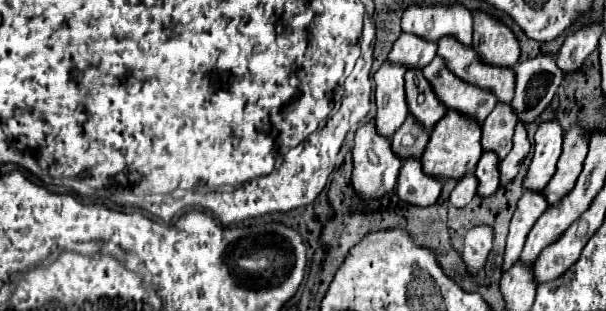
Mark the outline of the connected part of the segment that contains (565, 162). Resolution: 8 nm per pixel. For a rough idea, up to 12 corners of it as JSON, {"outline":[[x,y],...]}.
{"outline":[[573,126],[563,140],[557,172],[543,190],[549,206],[575,186],[589,136]]}

